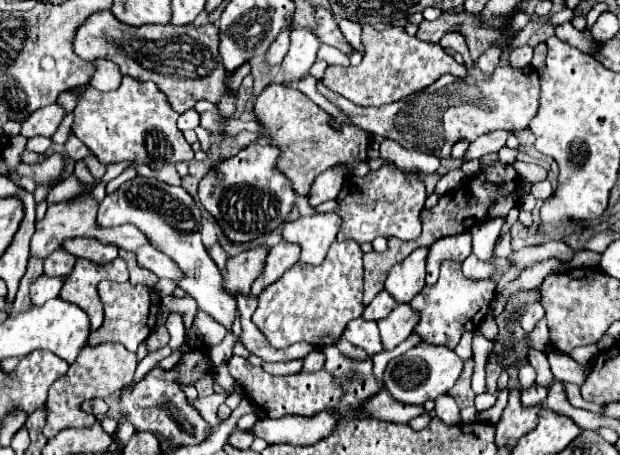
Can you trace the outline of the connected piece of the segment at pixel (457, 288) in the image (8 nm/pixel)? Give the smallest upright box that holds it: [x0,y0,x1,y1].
[410,261,496,347]

